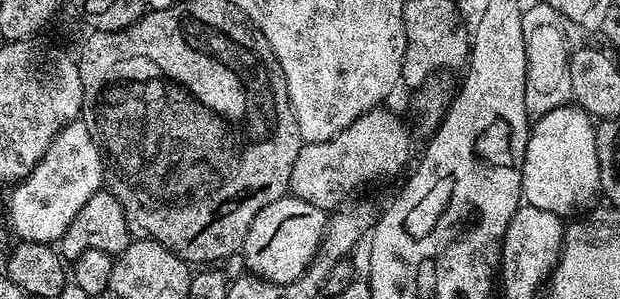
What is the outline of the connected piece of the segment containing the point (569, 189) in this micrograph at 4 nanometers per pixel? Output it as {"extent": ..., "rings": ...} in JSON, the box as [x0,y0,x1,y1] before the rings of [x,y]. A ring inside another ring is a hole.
{"extent":[521,104,601,216],"rings":[[[576,104],[560,106],[532,123],[521,173],[521,197],[543,212],[581,216],[598,201],[601,189],[597,126],[586,110]]]}

